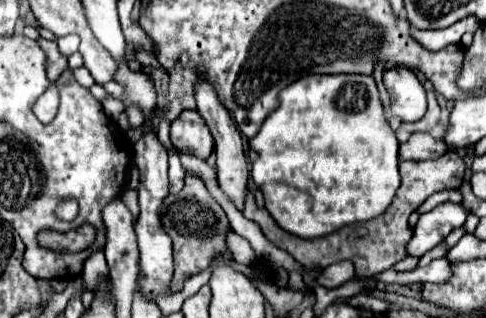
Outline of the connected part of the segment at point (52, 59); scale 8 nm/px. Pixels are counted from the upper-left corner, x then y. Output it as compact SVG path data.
M39 39L37 43L39 43L39 45L43 47L43 51L47 53L47 77L49 77L51 81L59 79L61 73L63 73L65 69L69 69L69 65L67 65L67 57L63 57L63 55L59 53L55 41Z

